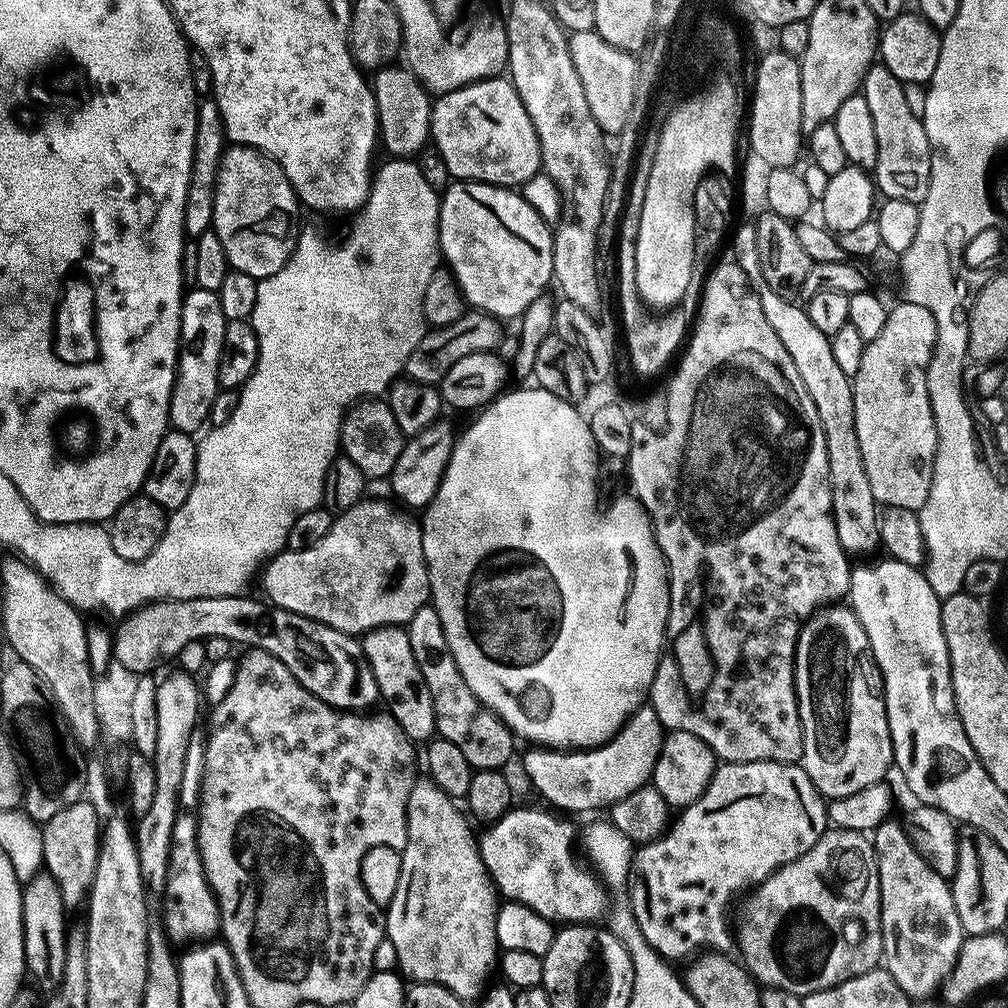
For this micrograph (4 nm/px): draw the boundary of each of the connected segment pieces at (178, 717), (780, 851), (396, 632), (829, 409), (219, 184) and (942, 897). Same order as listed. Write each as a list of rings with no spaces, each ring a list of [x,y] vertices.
[[[176,670],[173,676],[161,679],[156,686],[158,746],[150,759],[154,766],[154,778],[158,778],[158,787],[154,790],[154,802],[150,805],[150,810],[146,810],[146,814],[139,817],[134,824],[138,866],[149,889],[163,889],[164,880],[168,877],[174,822],[181,811],[180,791],[182,774],[186,770],[186,750],[190,750],[190,738],[198,730],[196,719],[200,716],[200,700],[202,701],[201,689],[192,680],[195,679],[189,673]]]
[[[769,760],[746,762],[745,764],[721,763],[703,794],[677,816],[680,817],[677,820],[675,817],[671,821],[670,827],[665,831],[664,835],[657,836],[655,840],[641,844],[635,849],[635,870],[629,871],[628,874],[628,884],[630,889],[632,888],[630,911],[635,916],[646,942],[650,942],[650,946],[654,951],[672,962],[677,962],[676,960],[682,959],[683,956],[690,955],[692,944],[709,944],[712,947],[709,949],[712,950],[724,950],[720,948],[728,948],[731,944],[733,947],[734,936],[728,933],[728,924],[724,921],[724,915],[728,912],[728,903],[731,902],[732,896],[738,895],[743,888],[755,889],[757,886],[762,885],[772,873],[779,871],[782,866],[786,866],[790,862],[797,860],[802,854],[806,854],[806,850],[810,850],[810,846],[814,846],[814,842],[818,842],[818,838],[824,835],[830,824],[825,797],[821,796],[819,790],[816,789],[814,782],[806,774],[803,766],[799,763],[783,764],[782,762],[770,762]]]
[[[403,627],[372,628],[363,633],[364,656],[368,659],[374,682],[378,682],[380,700],[388,707],[387,715],[407,734],[413,742],[427,742],[436,732],[434,698],[430,698],[430,686],[418,670],[414,650],[410,650],[410,638]]]
[[[772,289],[759,291],[757,296],[762,302],[766,320],[781,339],[786,352],[794,360],[794,366],[802,377],[810,398],[818,410],[823,433],[826,434],[828,477],[830,484],[840,484],[840,488],[860,488],[860,484],[870,484],[866,478],[865,463],[862,462],[861,447],[858,444],[856,423],[854,422],[854,400],[851,377],[839,369],[834,359],[831,339],[818,330],[807,311],[788,302],[788,298]]]
[[[245,144],[225,147],[213,194],[211,231],[218,234],[218,242],[222,242],[222,250],[226,250],[229,269],[250,274],[258,282],[270,274],[278,274],[296,248],[296,240],[302,231],[300,212],[302,205],[296,199],[296,192],[278,162],[271,160],[265,152],[248,148]]]
[[[885,818],[874,829],[876,861],[880,875],[880,929],[884,943],[882,964],[886,971],[898,982],[898,986],[910,998],[928,996],[939,989],[945,977],[952,972],[960,953],[962,942],[966,939],[964,927],[960,925],[958,910],[954,906],[949,881],[941,878],[922,858],[922,854],[912,844],[907,827],[893,818]]]

